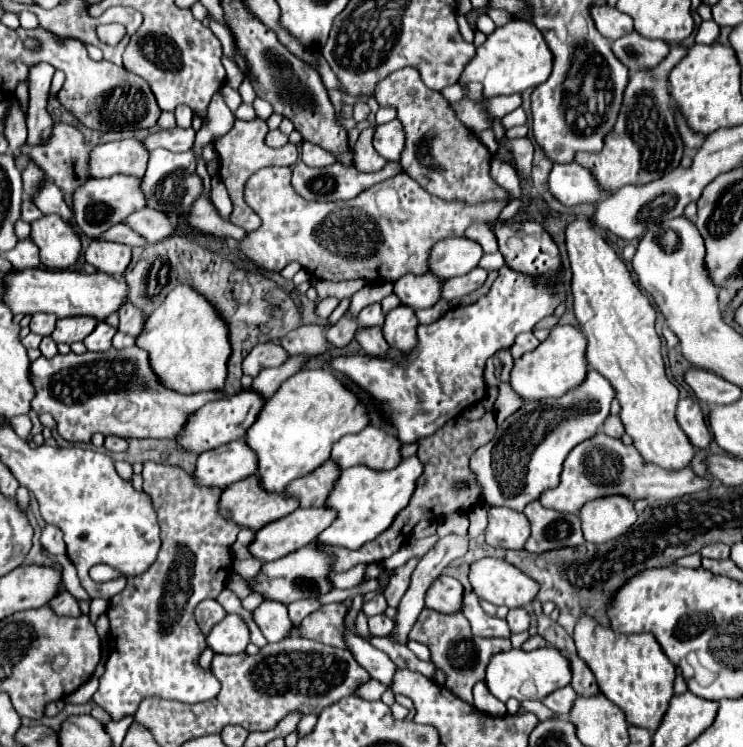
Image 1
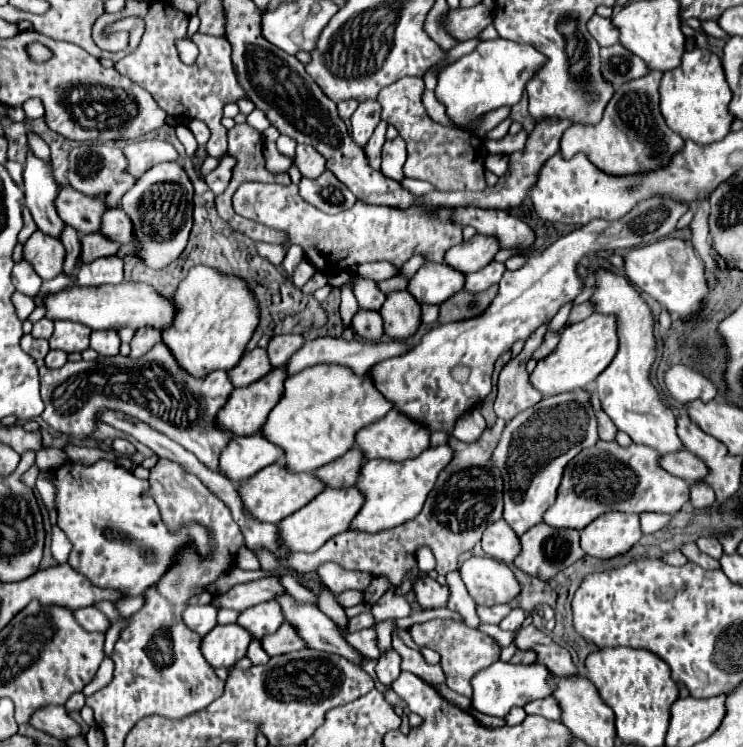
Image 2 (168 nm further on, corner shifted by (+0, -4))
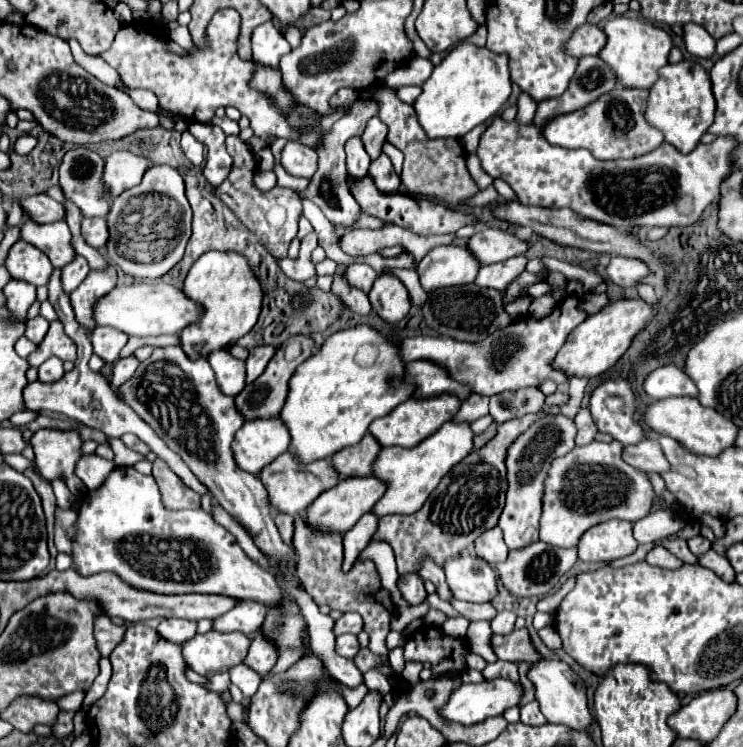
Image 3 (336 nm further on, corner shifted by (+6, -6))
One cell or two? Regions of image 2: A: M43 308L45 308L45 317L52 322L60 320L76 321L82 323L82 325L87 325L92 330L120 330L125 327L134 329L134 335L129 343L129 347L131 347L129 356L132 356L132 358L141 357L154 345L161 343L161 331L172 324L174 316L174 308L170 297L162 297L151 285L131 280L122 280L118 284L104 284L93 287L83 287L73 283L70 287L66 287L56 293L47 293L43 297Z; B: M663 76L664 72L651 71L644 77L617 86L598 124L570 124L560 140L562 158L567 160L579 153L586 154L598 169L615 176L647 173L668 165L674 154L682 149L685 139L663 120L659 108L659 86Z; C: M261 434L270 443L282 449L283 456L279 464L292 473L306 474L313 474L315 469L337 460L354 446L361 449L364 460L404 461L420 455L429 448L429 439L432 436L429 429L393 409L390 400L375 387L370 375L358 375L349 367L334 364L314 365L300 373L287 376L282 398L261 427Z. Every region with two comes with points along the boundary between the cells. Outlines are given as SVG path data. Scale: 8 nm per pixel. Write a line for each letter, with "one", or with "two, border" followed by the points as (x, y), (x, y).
A: two, border (134, 329), (150, 325), (160, 332)
B: one
C: two, border (392, 407), (384, 416), (362, 427), (354, 435), (355, 445)

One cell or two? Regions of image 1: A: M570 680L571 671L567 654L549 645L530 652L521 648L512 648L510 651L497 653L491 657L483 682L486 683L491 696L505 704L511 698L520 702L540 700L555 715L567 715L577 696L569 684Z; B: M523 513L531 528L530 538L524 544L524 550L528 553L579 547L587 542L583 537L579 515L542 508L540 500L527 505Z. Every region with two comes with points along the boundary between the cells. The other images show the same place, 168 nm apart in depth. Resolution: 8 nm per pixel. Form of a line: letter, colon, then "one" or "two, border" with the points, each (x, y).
A: two, border (568, 684), (556, 688), (546, 696), (538, 699)
B: one

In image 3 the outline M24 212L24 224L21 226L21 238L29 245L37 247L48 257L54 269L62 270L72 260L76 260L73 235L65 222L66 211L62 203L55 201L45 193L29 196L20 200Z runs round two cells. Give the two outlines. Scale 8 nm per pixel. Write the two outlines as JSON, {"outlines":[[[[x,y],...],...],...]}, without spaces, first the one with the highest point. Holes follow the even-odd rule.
{"outlines":[[[[45,193],[20,200],[24,218],[36,224],[45,225],[65,220],[66,211],[62,203]]],[[[25,219],[20,228],[21,238],[40,249],[54,269],[62,270],[72,263],[72,260],[76,260],[73,235],[65,220],[40,225]]]]}

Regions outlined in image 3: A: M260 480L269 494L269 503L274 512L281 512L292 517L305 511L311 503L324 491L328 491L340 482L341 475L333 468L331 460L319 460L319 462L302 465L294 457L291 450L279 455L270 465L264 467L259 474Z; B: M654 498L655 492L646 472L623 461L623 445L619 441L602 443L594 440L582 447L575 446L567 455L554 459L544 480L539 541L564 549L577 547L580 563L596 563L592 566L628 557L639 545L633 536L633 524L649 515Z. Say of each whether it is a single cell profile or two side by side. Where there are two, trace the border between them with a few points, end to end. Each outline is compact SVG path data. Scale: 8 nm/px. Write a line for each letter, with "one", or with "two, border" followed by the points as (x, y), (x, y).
A: one
B: two, border (632, 524), (621, 518), (611, 518), (600, 522), (592, 526), (578, 540), (577, 546)

